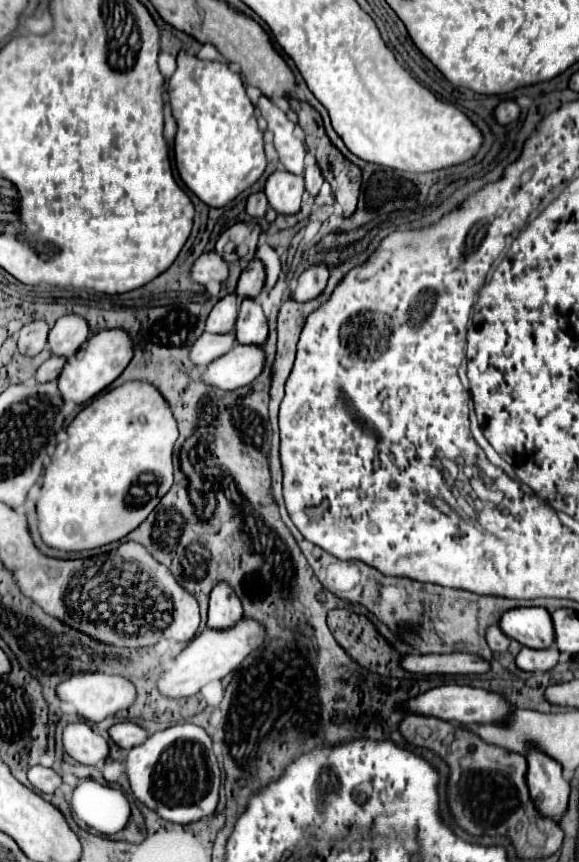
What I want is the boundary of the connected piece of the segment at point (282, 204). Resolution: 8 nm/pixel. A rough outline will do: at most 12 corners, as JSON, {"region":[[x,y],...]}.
{"region":[[276,170],[266,182],[268,204],[296,214],[304,194],[302,176]]}

